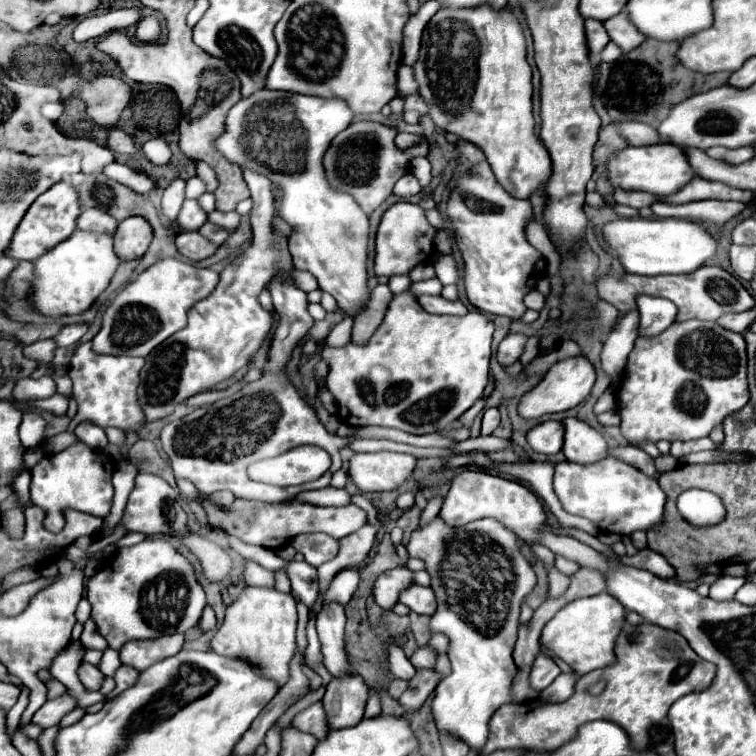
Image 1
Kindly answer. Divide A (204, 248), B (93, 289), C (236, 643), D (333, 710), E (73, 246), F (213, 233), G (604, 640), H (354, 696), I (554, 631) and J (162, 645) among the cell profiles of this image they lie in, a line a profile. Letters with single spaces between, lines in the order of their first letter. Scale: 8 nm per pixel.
A
B E
C
D H
F
G I
J

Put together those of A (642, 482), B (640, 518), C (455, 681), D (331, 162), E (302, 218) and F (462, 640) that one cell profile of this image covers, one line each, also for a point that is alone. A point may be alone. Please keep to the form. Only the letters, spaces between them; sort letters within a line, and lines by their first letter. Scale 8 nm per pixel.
A B
C F
D
E

